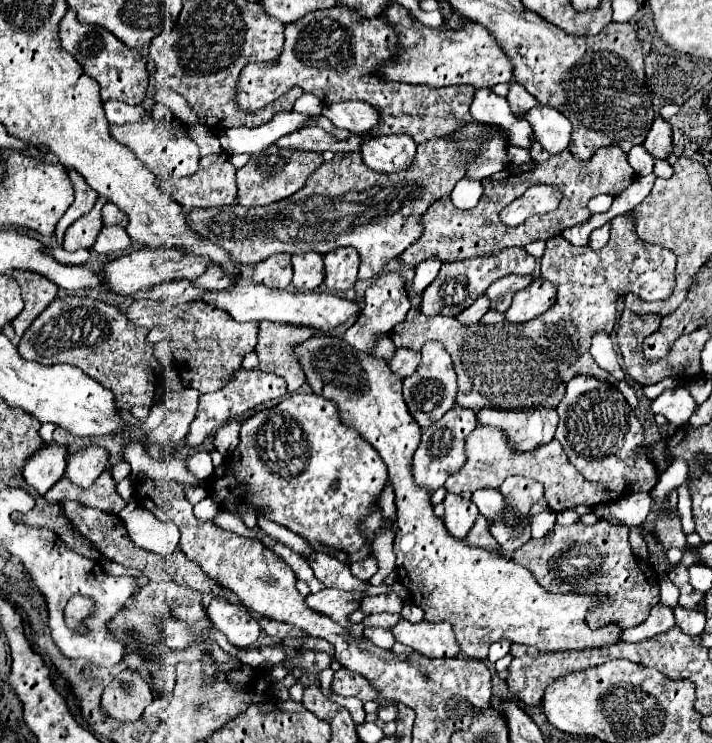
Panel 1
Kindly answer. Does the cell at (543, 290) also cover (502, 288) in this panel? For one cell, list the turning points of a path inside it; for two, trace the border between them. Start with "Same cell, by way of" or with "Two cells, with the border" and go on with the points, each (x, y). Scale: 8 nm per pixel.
Two cells, with the border (505, 312), (507, 312), (507, 309), (509, 309), (509, 307), (511, 307), (513, 297), (521, 289), (525, 289), (525, 287), (528, 287), (536, 279)

